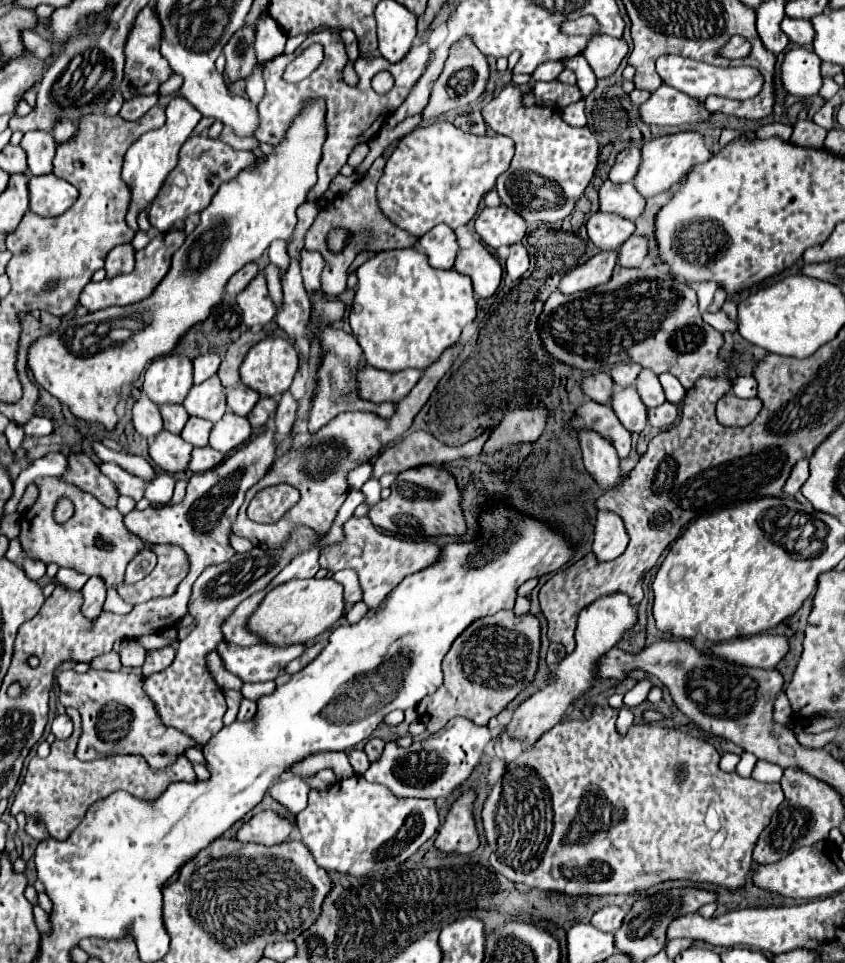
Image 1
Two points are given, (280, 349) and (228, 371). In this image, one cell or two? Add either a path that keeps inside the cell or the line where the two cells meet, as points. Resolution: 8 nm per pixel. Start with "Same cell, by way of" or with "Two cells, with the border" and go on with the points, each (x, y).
Two cells, with the border (239, 382), (239, 369), (250, 348), (270, 336)

